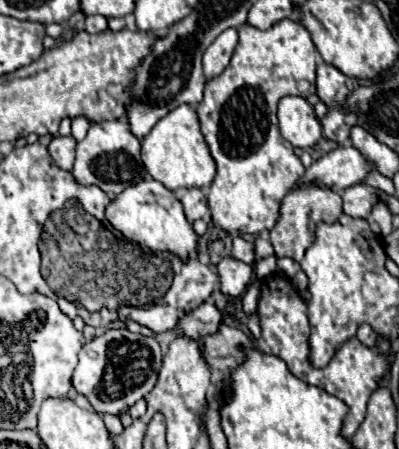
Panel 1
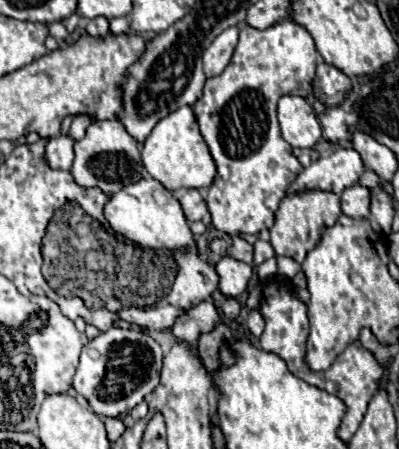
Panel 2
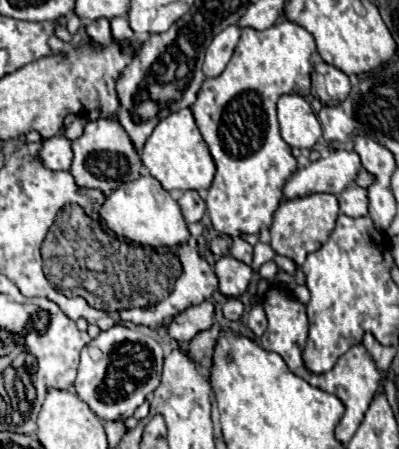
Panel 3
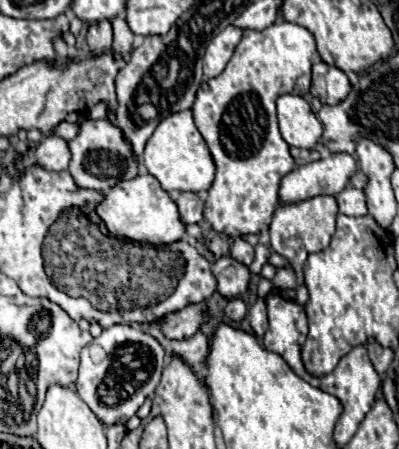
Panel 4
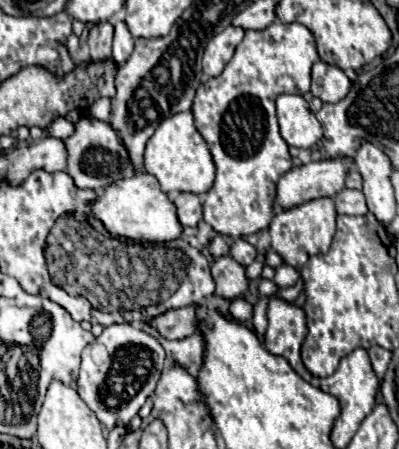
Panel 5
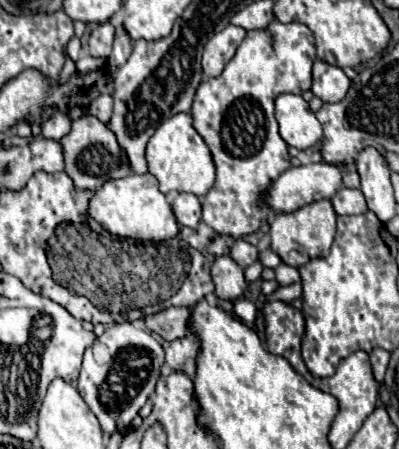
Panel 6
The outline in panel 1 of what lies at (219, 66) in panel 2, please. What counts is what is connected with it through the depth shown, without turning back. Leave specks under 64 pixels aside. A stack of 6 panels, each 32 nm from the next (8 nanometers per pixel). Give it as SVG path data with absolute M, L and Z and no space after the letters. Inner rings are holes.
M234 28L224 30L204 52L204 76L206 80L216 78L224 72L224 68L230 64L232 52L238 44L238 32Z

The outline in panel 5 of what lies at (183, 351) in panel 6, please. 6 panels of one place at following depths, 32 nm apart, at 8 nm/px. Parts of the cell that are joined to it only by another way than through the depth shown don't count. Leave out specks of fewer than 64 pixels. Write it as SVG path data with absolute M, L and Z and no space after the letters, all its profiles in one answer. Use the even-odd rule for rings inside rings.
M143 322L142 330L162 342L162 346L166 350L166 356L168 356L168 360L172 364L180 364L180 366L188 368L188 372L192 376L200 374L200 364L204 360L204 336L200 332L194 332L192 336L182 338L182 340L166 340L146 322Z

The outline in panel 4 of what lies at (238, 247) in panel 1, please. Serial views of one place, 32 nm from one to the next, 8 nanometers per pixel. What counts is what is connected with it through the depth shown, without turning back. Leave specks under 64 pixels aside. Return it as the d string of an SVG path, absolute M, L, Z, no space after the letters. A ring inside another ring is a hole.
M236 238L236 240L234 240L234 244L232 244L232 248L230 248L230 256L232 256L232 258L236 258L236 260L240 260L242 264L250 266L250 264L252 264L252 260L254 260L254 248L252 248L246 240Z

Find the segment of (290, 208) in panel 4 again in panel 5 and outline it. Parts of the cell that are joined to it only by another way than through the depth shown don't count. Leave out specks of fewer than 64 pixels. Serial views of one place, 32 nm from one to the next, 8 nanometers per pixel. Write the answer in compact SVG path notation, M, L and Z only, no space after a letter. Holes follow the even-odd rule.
M316 198L316 200L304 202L296 208L288 208L288 210L278 208L276 210L276 214L272 218L272 224L270 224L272 250L278 252L286 260L286 264L290 264L296 270L300 270L306 264L308 256L310 256L298 240L300 230L332 230L332 232L336 232L336 206L334 206L334 200L332 198Z

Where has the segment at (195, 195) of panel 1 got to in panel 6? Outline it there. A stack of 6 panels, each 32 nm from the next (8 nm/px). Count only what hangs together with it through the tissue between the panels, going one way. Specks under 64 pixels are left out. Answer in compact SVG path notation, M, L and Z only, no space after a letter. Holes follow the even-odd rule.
M178 194L178 196L174 198L174 202L172 202L172 208L174 208L176 220L178 220L182 226L196 228L196 224L198 224L200 218L202 218L200 200L198 200L194 194Z

